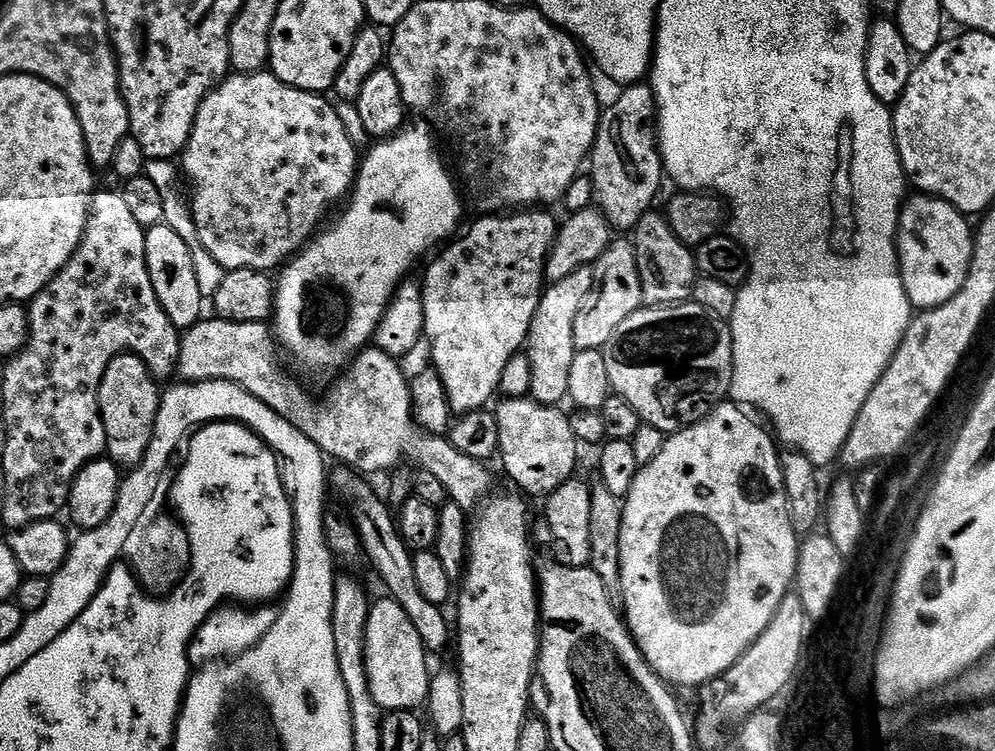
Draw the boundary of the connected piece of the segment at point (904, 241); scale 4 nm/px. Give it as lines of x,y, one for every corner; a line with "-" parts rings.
916,194
909,199
900,210
900,230
896,234
896,254
900,257
900,277
913,309
937,308
954,298
968,277
971,266
974,232
968,229
969,221
963,212
959,212
953,204
935,196

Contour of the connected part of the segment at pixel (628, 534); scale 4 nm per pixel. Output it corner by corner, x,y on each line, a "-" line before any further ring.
721,402
715,405
703,420
699,420
688,428
682,428
679,432
671,433
665,439
662,450
658,450
654,459
643,465
637,472
634,486
630,486
628,495
622,500
620,591
618,593
619,599
624,599
622,616
646,662
660,675
661,680
672,686
704,684
707,680
714,679
715,681
723,677
724,673
736,664
770,624
778,606
785,596
789,595
796,578
800,550
798,534
794,530
788,513
788,496
784,493
784,475
780,469
781,453
776,452
777,441
770,435
769,429
759,428
744,412
747,411
735,403

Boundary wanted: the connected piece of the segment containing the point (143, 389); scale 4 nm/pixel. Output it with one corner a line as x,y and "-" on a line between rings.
120,353
101,371
98,404
106,430
107,455
119,467
133,468
144,461
160,408
162,392
158,387
146,364
132,353

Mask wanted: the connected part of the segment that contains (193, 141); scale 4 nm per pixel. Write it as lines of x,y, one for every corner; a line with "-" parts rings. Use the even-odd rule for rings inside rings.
268,70
229,75
226,82
209,92
208,97
200,104
188,144
182,151
183,175
185,177
188,175
192,179
190,207
198,238
201,239
206,250
213,255
214,260
220,263
225,270
234,268
275,269
276,265
272,263
272,260
276,262
276,256
280,256
280,252
284,252
284,248
288,248
288,244
292,244
292,236
288,236
288,224
292,224
292,232
306,232
312,236
320,216
327,214
328,204
336,202
336,192
340,192
340,188
351,189
353,187
358,175
358,156
356,160
356,154
358,154
358,148
352,144
350,134
346,134
346,127
336,113
335,103
332,100
328,101
328,98
321,93
303,92
292,88
280,81
277,76
273,76

